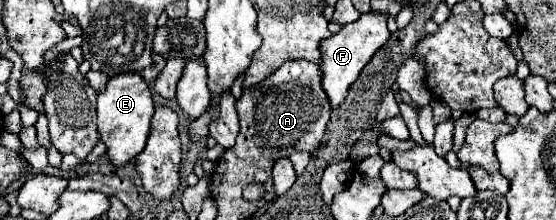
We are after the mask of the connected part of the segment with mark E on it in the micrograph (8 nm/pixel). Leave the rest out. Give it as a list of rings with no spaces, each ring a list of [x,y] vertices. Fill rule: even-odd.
[[[138,72],[116,74],[114,78],[110,78],[106,90],[98,94],[96,112],[100,138],[108,146],[108,156],[114,166],[124,166],[144,150],[150,132],[150,118],[154,116],[154,102],[146,80]]]

